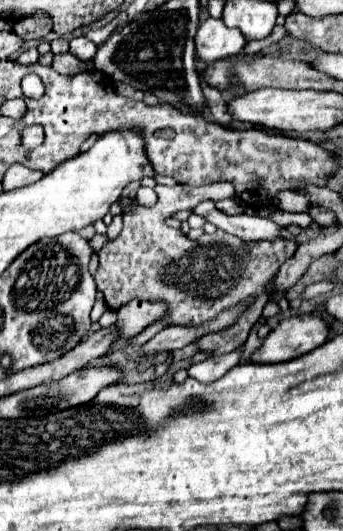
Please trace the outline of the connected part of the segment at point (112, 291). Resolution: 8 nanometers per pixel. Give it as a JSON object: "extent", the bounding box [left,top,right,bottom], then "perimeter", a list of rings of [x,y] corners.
{"extent":[94,184,298,352],"perimeter":[[[176,184],[174,188],[156,186],[154,190],[158,194],[158,204],[152,208],[138,206],[134,212],[124,214],[124,228],[120,236],[104,244],[98,252],[100,266],[94,276],[96,286],[112,310],[118,310],[132,298],[164,300],[168,304],[168,314],[164,320],[180,326],[196,326],[208,322],[216,318],[224,308],[230,308],[254,294],[256,302],[238,318],[234,326],[196,340],[204,352],[232,352],[246,342],[252,326],[262,314],[264,304],[270,300],[266,292],[268,282],[278,272],[280,264],[284,264],[296,252],[298,242],[284,236],[278,236],[270,242],[246,242],[224,230],[216,230],[216,234],[204,234],[198,240],[190,240],[180,230],[166,226],[166,218],[170,218],[180,208],[194,208],[200,200],[216,202],[233,198],[232,184],[210,184],[200,188]]]}

